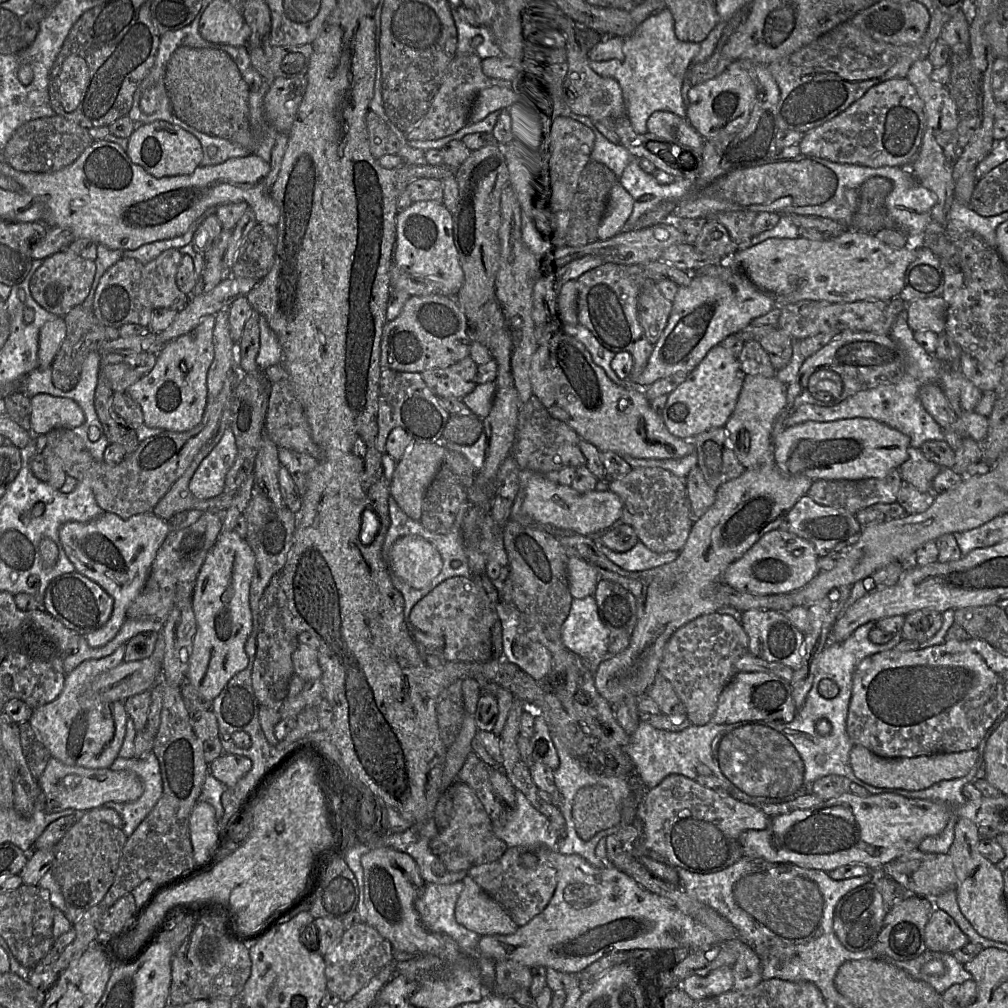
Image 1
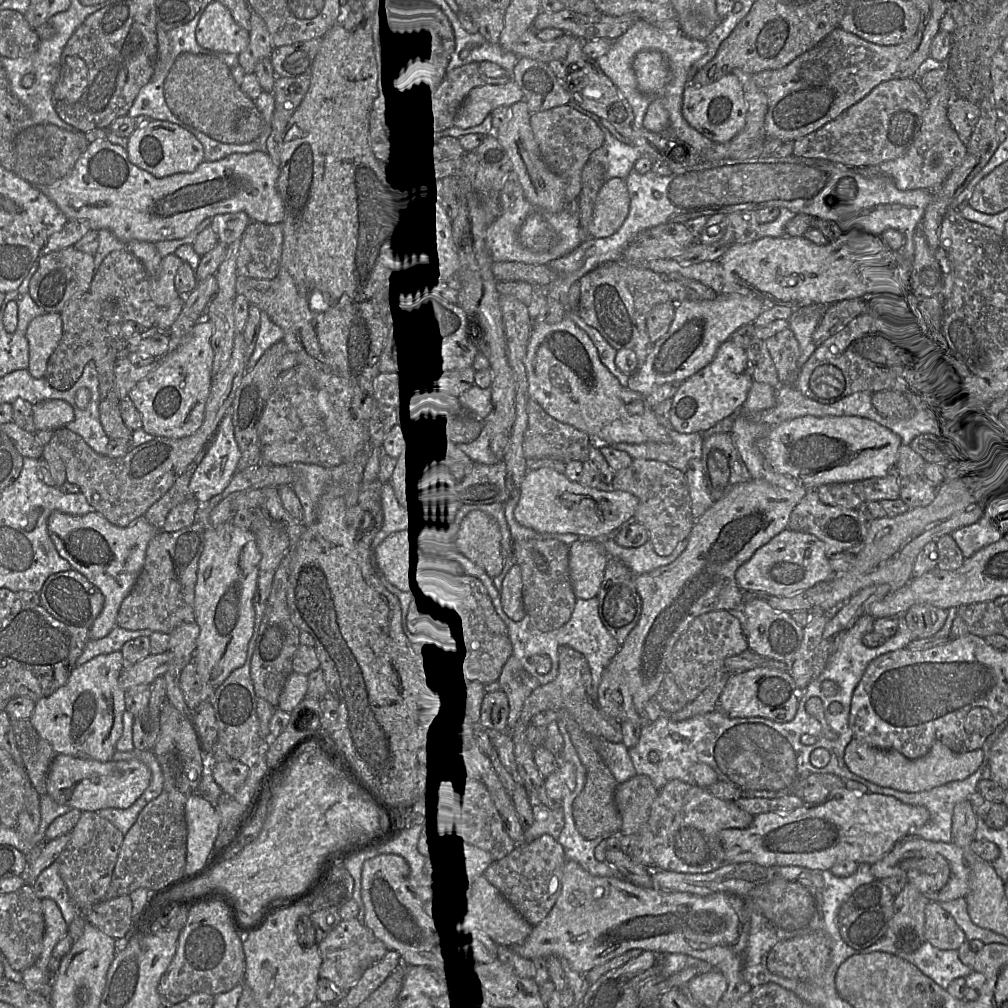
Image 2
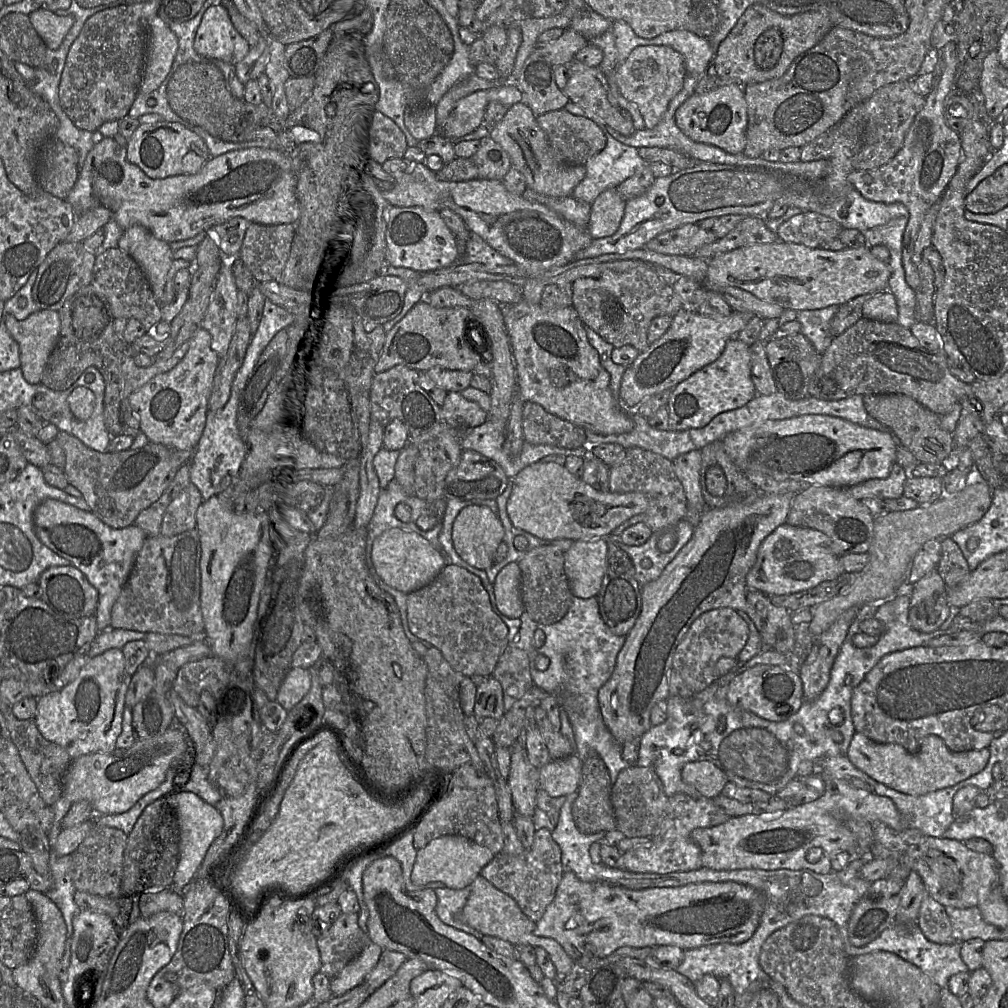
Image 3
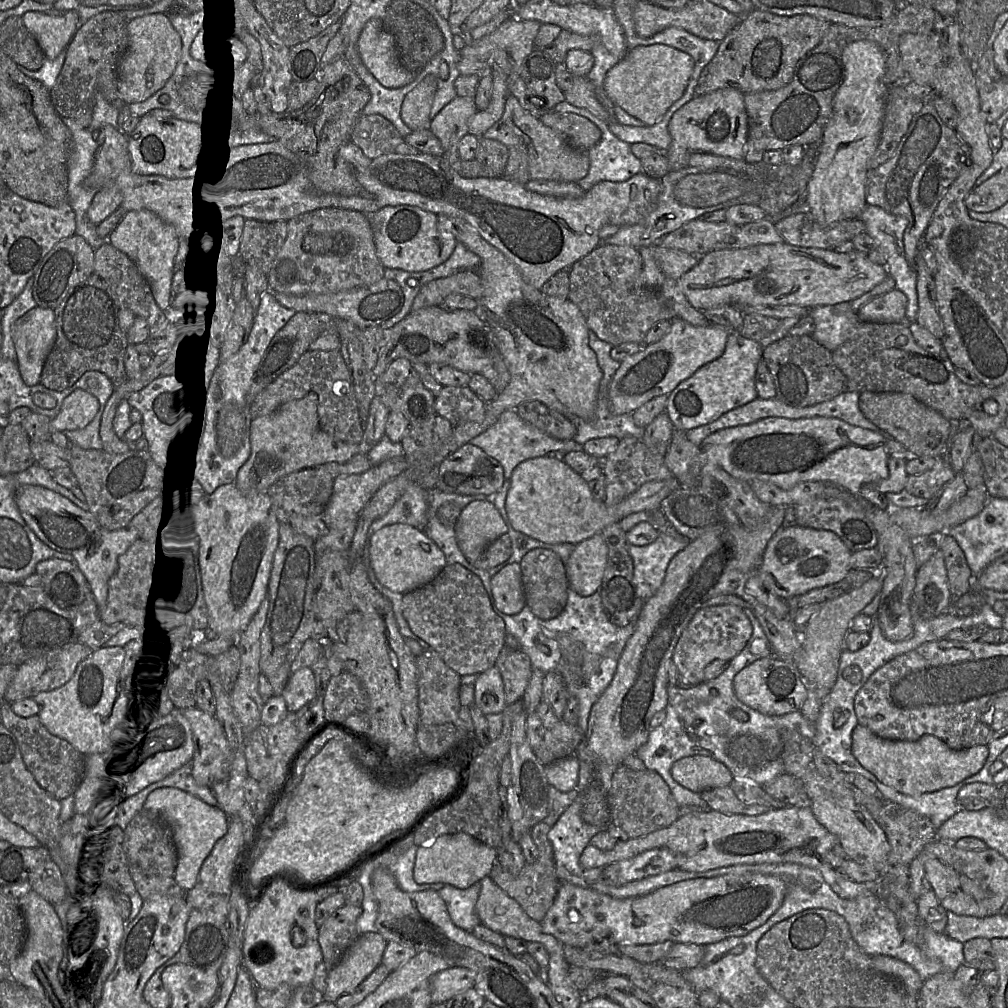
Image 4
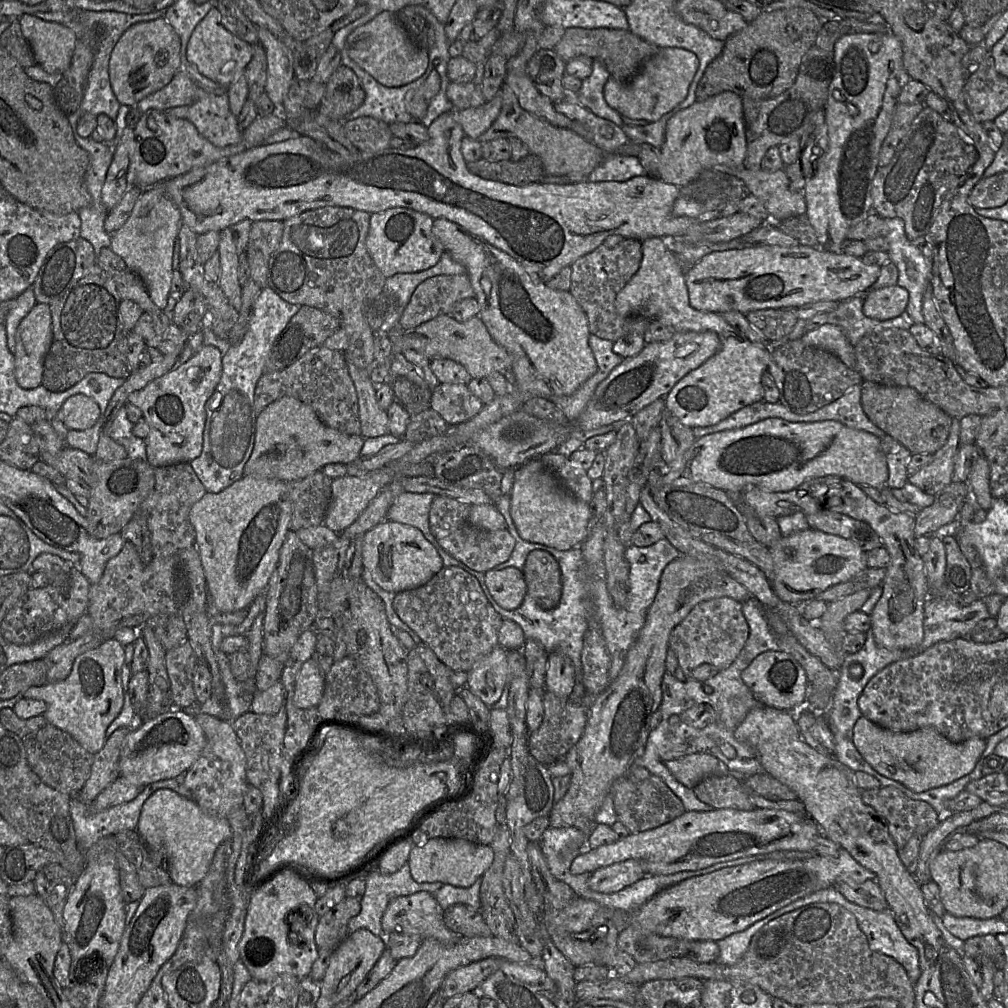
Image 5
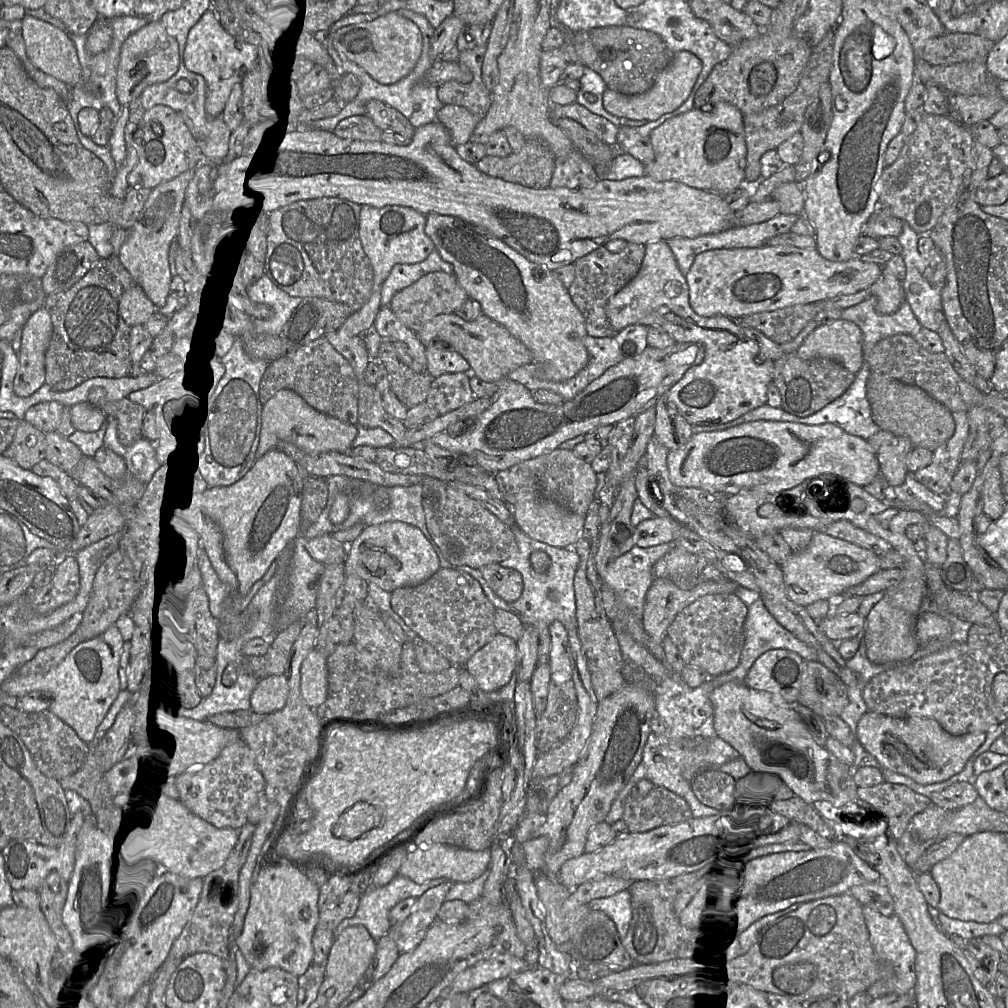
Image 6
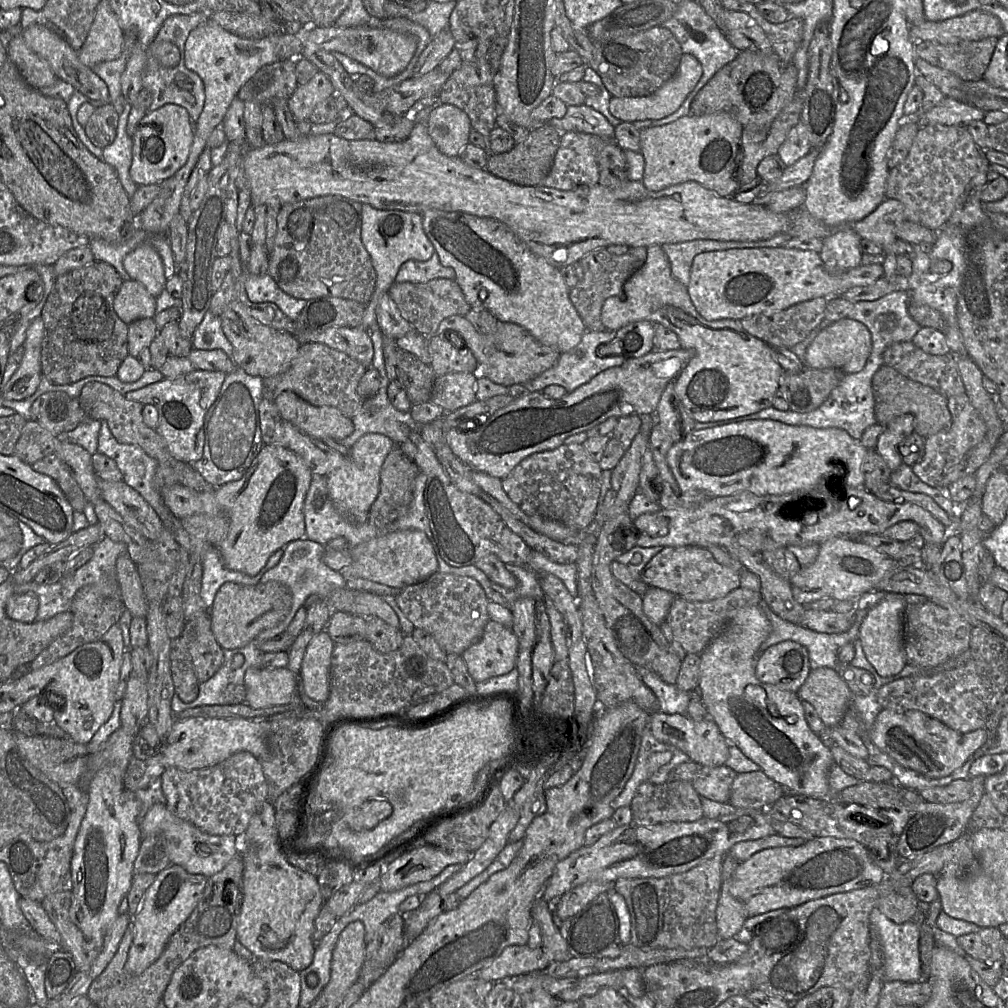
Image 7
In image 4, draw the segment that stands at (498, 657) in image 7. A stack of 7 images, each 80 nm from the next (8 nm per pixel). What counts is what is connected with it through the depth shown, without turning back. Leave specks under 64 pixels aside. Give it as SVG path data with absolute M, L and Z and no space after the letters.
M496 665L480 673L474 684L474 705L484 715L502 713L505 709L504 683Z

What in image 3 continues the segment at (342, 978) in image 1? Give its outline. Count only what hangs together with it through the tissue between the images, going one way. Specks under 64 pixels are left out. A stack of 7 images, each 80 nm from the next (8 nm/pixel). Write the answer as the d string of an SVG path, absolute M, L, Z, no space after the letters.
M342 913L319 938L320 972L329 979L335 977L371 942L358 925L359 913Z

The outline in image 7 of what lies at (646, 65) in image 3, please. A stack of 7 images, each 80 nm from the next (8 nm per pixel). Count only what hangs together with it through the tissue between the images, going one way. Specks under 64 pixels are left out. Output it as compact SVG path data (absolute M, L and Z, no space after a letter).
M683 53L676 75L650 95L642 97L611 97L609 111L621 122L634 122L641 120L658 120L675 112L702 75L702 66L696 57Z

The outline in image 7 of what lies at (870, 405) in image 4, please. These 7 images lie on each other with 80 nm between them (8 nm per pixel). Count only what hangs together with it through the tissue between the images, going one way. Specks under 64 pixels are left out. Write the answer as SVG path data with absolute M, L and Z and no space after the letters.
M881 366L872 378L875 400L875 416L878 423L887 425L894 418L911 414L914 416L914 432L923 438L951 428L952 417L947 407L947 398L929 386L915 382L890 366Z

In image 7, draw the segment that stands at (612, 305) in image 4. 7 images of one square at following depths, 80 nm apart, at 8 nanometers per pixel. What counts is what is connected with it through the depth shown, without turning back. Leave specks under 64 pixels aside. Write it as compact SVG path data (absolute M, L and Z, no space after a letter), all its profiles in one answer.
M645 246L629 247L627 252L622 255L612 254L603 247L590 251L578 261L583 273L578 283L570 288L569 297L582 319L586 331L596 332L605 329L601 322L601 308L604 301L621 292L625 281L643 265L645 259Z

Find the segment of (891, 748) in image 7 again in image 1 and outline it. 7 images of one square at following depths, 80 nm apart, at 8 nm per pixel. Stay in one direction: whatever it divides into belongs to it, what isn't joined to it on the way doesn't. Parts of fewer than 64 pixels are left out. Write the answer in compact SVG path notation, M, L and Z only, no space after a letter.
M854 745L850 751L850 765L857 778L880 788L922 790L943 780L961 778L967 775L977 763L979 752L971 749L955 753L937 753L928 756L884 758L864 746Z

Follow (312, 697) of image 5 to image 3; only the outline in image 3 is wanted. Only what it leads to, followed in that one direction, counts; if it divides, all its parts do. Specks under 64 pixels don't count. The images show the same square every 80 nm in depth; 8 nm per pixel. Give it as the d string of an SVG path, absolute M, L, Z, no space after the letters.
M291 668L280 686L276 701L289 712L308 694L311 685L309 669Z

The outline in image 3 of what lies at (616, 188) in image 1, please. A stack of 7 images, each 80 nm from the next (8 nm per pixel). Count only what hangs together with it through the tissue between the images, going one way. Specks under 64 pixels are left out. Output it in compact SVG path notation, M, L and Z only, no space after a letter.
M616 187L598 195L590 204L587 230L593 239L610 237L619 229L625 214L626 200Z

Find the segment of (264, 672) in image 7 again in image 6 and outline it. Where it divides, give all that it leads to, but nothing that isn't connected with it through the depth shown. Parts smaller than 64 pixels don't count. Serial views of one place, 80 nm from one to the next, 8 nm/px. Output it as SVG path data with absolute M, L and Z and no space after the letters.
M284 674L261 677L250 697L251 710L264 715L276 712L285 706L288 693Z

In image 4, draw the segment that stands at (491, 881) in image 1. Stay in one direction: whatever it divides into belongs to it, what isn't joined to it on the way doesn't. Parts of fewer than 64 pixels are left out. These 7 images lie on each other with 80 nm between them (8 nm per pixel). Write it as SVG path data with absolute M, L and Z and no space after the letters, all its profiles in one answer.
M541 821L535 824L530 830L531 837L538 848L538 858L534 863L526 863L518 875L512 875L504 870L496 861L489 874L493 882L511 898L515 899L528 916L539 922L543 920L552 906L561 884L556 874L553 847L548 839L550 828L548 824Z

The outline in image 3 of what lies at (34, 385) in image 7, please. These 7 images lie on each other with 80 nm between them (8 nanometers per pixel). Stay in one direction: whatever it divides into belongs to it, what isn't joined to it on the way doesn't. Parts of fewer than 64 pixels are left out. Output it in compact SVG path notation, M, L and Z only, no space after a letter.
M41 309L22 321L10 314L6 317L6 327L19 344L20 368L24 379L30 384L40 383L47 360L60 336L61 320L58 311Z

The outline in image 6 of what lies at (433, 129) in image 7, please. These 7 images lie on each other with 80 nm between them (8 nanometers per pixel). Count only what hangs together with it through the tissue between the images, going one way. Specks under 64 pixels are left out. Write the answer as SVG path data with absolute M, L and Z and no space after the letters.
M444 105L437 113L436 121L442 123L450 134L454 147L470 141L471 135L482 119L464 107Z

